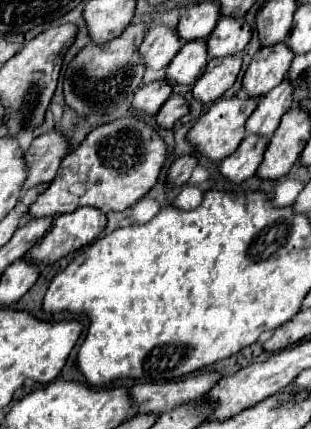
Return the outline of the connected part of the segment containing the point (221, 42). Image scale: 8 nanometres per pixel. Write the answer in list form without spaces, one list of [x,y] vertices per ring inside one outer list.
[[[220,17],[218,23],[216,23],[216,27],[214,27],[214,31],[212,31],[210,37],[206,39],[208,55],[210,55],[210,57],[228,57],[228,55],[236,55],[236,53],[240,53],[240,51],[246,47],[246,43],[250,41],[250,37],[252,37],[250,27],[248,27],[244,21],[238,23],[238,21],[232,19],[232,17]]]

